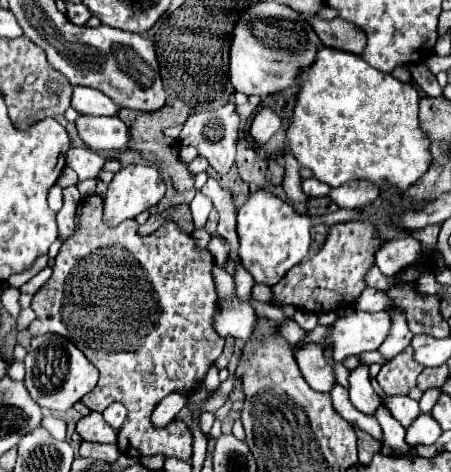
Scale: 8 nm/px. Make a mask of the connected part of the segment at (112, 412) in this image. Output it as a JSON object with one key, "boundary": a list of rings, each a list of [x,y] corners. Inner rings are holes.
{"boundary":[[[111,403],[105,411],[103,411],[103,417],[105,421],[113,427],[113,429],[121,429],[123,421],[125,421],[127,415],[126,408],[121,403]]]}

